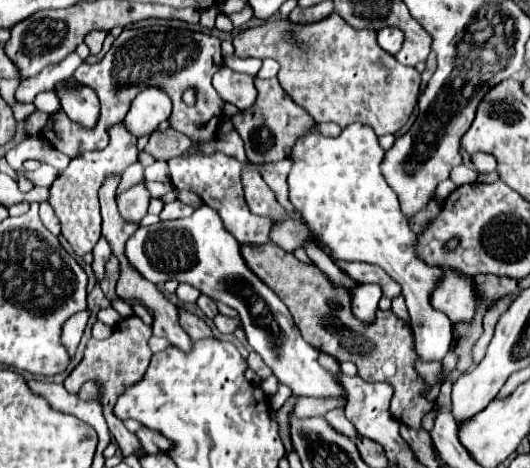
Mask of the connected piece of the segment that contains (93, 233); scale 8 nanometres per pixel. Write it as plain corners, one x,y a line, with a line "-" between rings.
123,120
119,124
113,124
107,130
109,130
109,146
105,150
87,152
79,158
73,158
69,168
63,174
59,174
59,178
51,186
49,204
53,206
53,210
61,222
61,234
73,248
75,256
85,256
87,252
91,252
101,236
101,214
99,214
97,192
99,192
105,176
123,172
139,156
137,136
131,136
127,132
127,128
123,128

